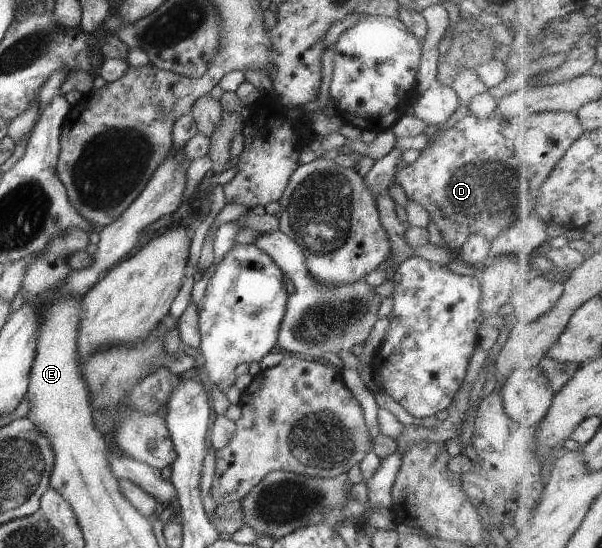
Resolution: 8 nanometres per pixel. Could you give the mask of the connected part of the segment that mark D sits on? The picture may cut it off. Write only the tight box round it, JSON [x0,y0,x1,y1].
[389,112,584,252]

